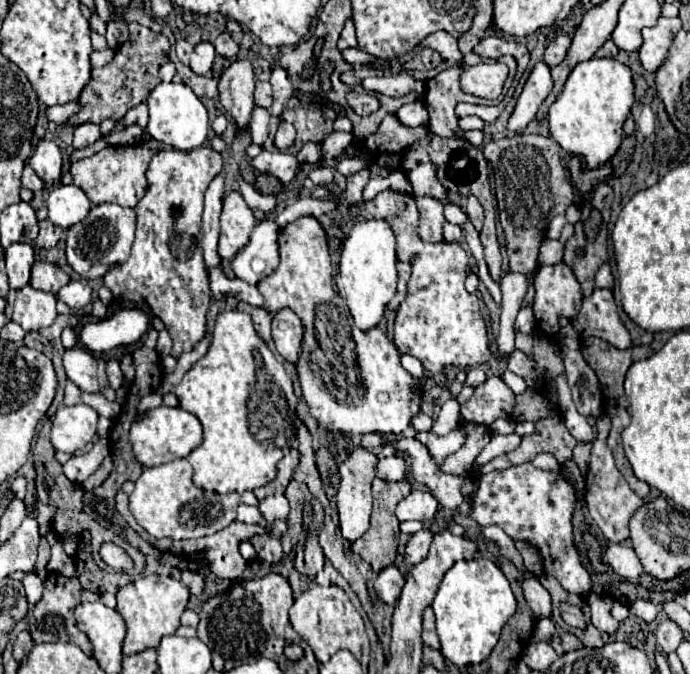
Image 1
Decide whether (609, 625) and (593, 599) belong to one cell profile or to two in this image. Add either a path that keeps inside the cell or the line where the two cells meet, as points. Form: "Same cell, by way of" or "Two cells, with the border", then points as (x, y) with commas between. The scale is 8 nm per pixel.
Same cell, by way of (601, 612)

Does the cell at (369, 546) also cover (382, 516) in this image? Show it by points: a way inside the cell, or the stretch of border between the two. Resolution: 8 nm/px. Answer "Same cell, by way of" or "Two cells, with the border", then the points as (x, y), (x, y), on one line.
Same cell, by way of (373, 531)

